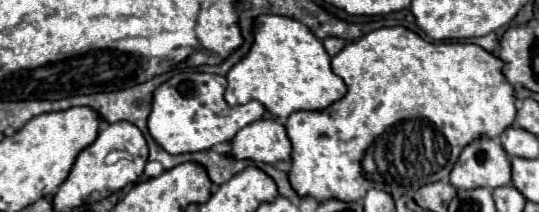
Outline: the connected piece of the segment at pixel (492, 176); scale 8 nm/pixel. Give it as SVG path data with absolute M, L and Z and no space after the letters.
M477 138L465 150L461 152L459 160L455 162L451 170L451 184L457 190L473 190L473 188L499 188L511 182L511 164L507 158L507 152L501 148L499 140L491 138Z

